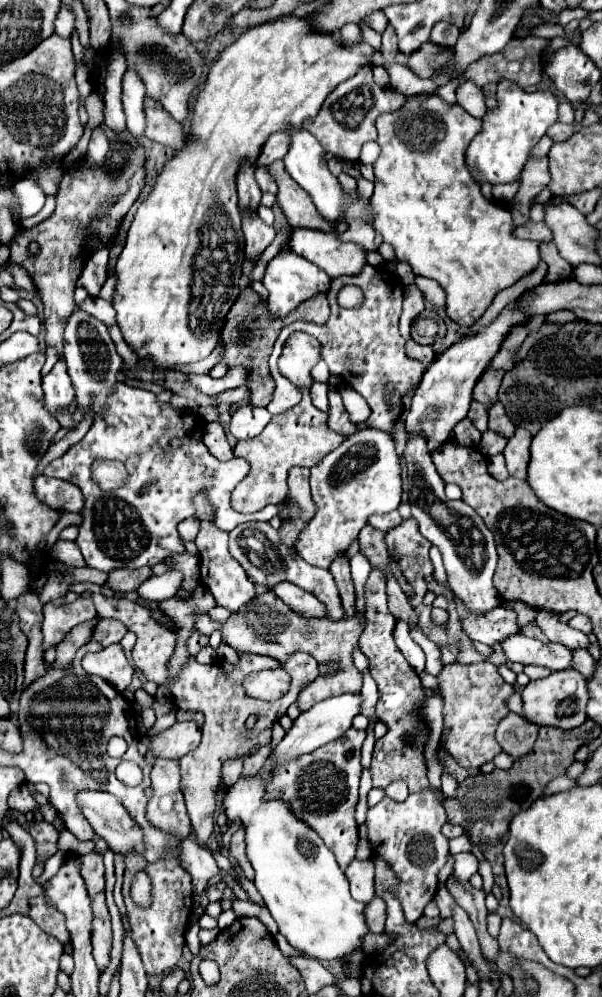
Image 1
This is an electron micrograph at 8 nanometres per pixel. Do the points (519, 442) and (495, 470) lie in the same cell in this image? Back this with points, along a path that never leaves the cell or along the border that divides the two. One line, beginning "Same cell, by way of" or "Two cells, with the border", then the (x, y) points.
Two cells, with the border (503, 453), (506, 462), (506, 467), (509, 471), (510, 477)

